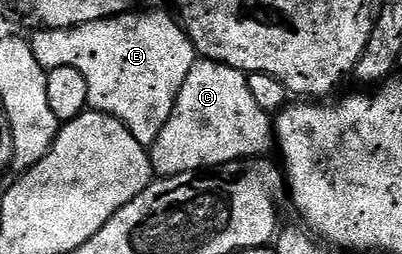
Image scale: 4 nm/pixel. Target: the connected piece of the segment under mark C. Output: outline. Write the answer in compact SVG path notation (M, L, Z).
M201 58L190 69L178 93L178 101L170 113L170 121L166 121L162 133L158 133L158 137L150 144L150 154L153 170L159 176L168 178L184 172L200 171L226 163L264 157L269 154L268 150L271 147L273 150L274 119L254 99L254 93L250 91L248 84L248 75L225 63Z

